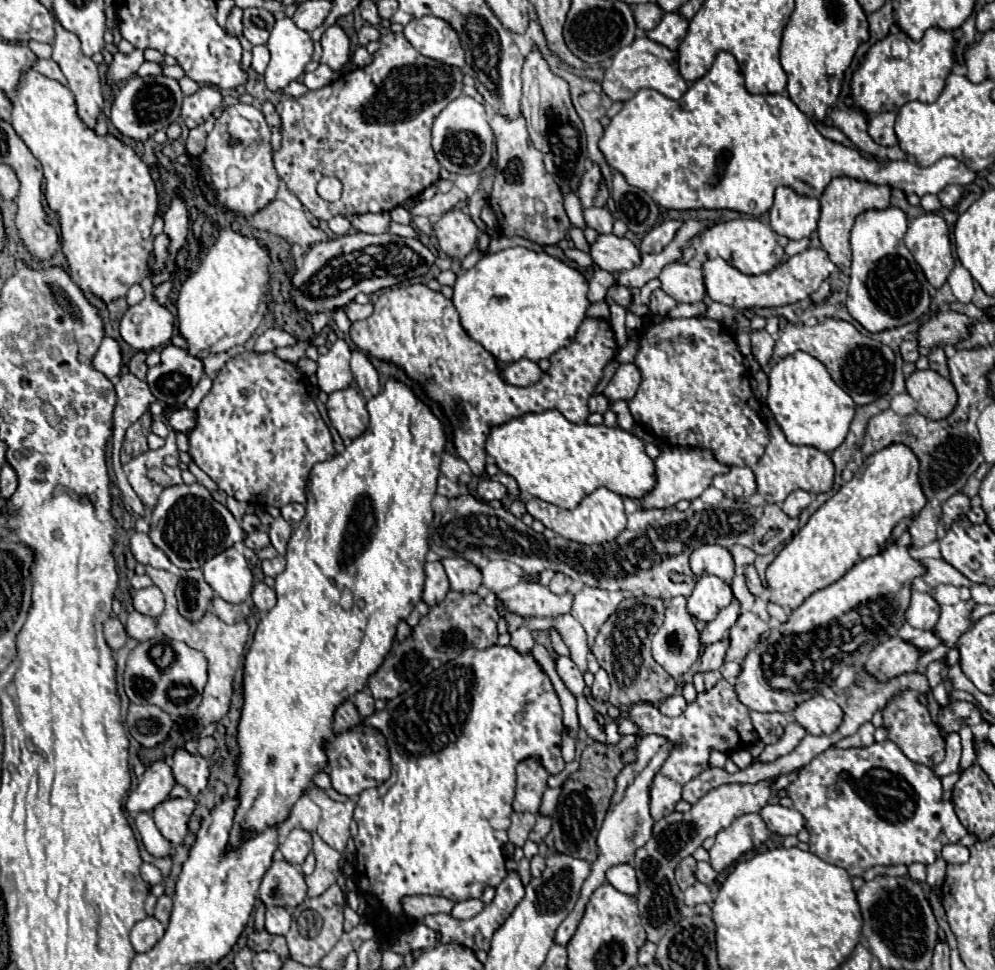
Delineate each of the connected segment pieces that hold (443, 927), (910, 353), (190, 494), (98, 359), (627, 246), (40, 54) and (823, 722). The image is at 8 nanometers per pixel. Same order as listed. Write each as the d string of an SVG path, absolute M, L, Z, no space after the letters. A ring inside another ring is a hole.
M508 871L508 875L504 877L504 881L496 887L496 897L492 903L488 903L478 915L474 915L472 919L466 919L466 921L460 921L460 919L454 919L452 915L446 915L446 913L436 913L436 915L426 915L422 917L420 921L428 927L432 927L436 933L440 933L440 941L442 943L460 943L472 951L488 951L490 949L490 939L494 935L494 931L510 917L510 913L514 911L514 907L522 901L524 897L524 885L522 885L522 879L520 879L520 873L518 871Z
M912 339L902 341L902 345L900 345L900 355L902 355L904 361L908 361L908 363L916 363L916 359L918 359L918 355L920 355L920 347L918 347L918 343L912 341Z
M182 483L166 487L162 491L158 505L152 511L148 535L154 541L154 545L158 545L176 567L198 569L210 557L222 553L222 549L228 549L238 541L242 541L244 531L240 535L240 523L222 503L218 503L210 495L208 489L204 489L200 483L194 485Z
M104 337L94 359L92 359L92 367L100 373L104 373L108 379L114 379L118 373L120 373L120 363L122 363L122 357L120 357L120 345L110 339L110 337Z
M610 233L610 235L600 235L598 241L590 245L590 257L594 265L612 273L612 271L632 269L634 265L638 265L640 251L630 239L616 237L614 233Z
M31 40L29 41L28 46L38 58L51 58L52 47L50 44L38 43Z
M814 695L808 701L802 701L792 711L792 717L812 735L834 733L842 721L842 709L836 701L822 695Z

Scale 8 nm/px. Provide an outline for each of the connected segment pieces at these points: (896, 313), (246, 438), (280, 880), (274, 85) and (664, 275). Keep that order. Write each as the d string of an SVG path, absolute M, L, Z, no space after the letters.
M898 207L864 211L856 217L856 223L852 227L852 271L846 307L848 313L870 333L916 321L928 313L928 281L920 265L914 261L912 253L904 247L906 229L906 213Z
M240 353L236 357L232 357L224 367L222 371L216 375L214 379L214 385L210 389L210 393L202 399L202 403L198 405L196 409L196 427L190 431L188 435L188 441L190 441L190 457L192 461L224 491L228 493L230 497L238 499L238 501L246 501L246 503L252 503L252 505L272 505L272 507L282 507L282 505L288 505L288 503L306 503L306 483L308 483L308 475L310 475L310 469L320 463L320 461L326 461L330 457L334 457L334 447L332 447L332 437L330 437L330 431L326 427L326 423L322 421L318 409L316 409L316 403L314 399L310 397L310 393L306 391L306 385L304 385L304 377L302 373L298 371L296 365L292 363L286 363L282 359L278 359L274 353Z
M272 861L270 869L266 871L262 885L260 885L260 899L266 907L282 905L294 907L300 905L306 897L306 883L304 875L298 867L288 861Z
M282 17L276 21L266 45L270 51L270 63L264 73L266 87L270 91L284 91L292 81L304 75L304 67L314 53L314 43L290 17Z
M670 263L660 273L662 291L674 297L678 303L696 303L706 297L702 285L702 269L688 263Z

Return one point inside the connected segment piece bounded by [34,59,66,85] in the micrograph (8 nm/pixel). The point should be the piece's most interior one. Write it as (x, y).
(47, 67)

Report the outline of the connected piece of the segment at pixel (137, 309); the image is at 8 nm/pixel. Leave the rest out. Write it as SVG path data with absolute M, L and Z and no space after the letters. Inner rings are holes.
M152 251L148 259L149 271L141 282L145 292L144 301L132 305L120 321L122 339L138 351L152 351L156 347L168 345L175 327L176 318L154 299L151 271L154 263Z

